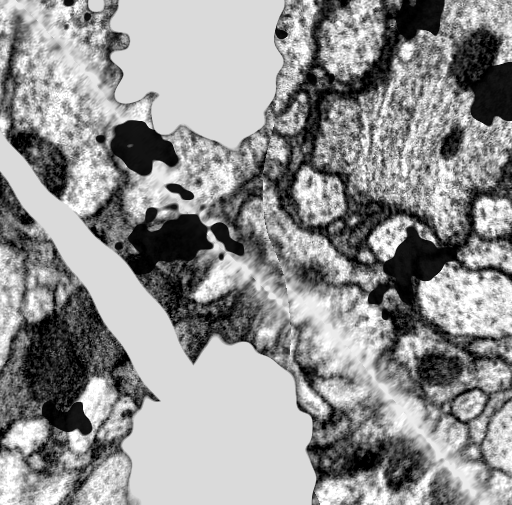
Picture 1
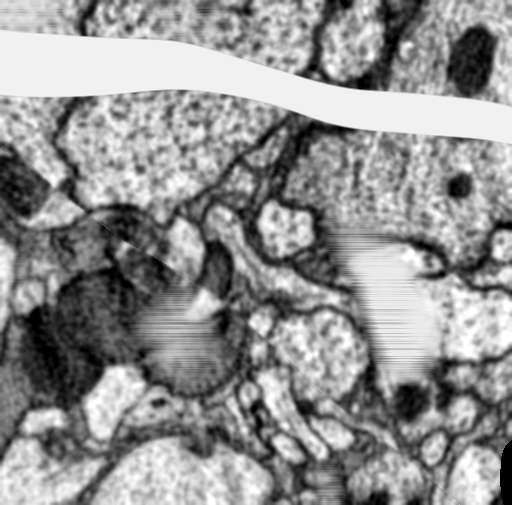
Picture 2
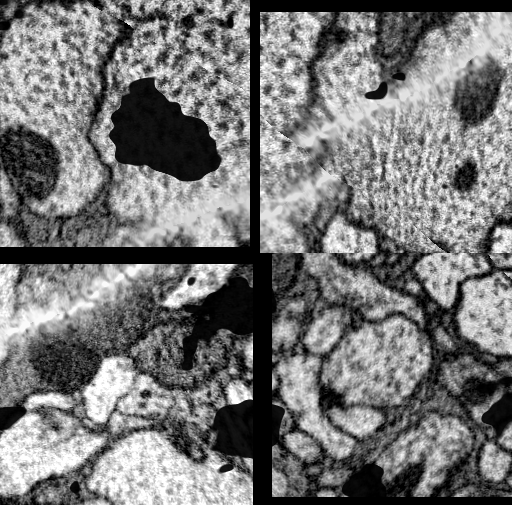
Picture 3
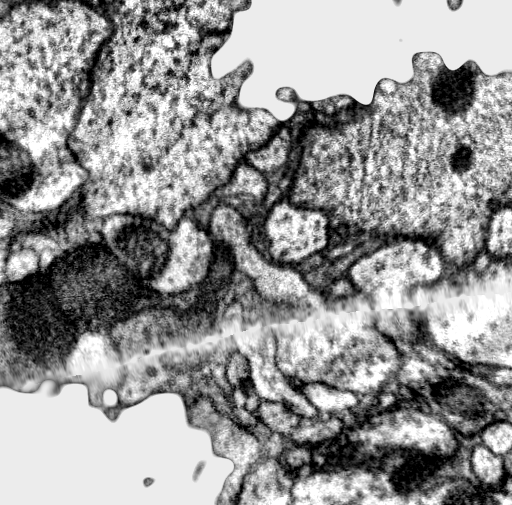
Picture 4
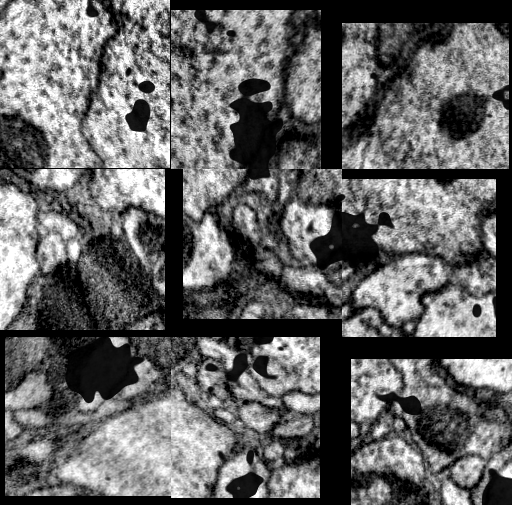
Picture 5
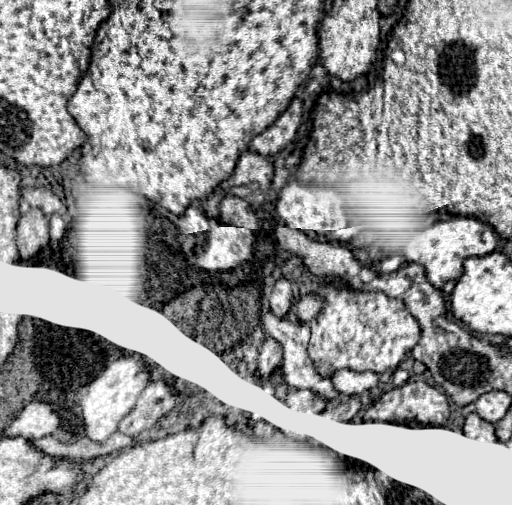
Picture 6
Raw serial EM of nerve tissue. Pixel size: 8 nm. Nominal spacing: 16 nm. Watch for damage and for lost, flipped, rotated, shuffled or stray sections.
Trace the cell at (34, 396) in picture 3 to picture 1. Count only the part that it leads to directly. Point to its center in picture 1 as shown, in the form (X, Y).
(29, 435)

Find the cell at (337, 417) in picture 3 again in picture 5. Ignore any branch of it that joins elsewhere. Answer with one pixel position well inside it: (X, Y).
(303, 403)

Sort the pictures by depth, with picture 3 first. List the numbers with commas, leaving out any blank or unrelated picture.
3, 2, 1, 4, 6, 5

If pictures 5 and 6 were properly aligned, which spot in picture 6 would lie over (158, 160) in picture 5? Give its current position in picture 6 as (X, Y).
(143, 140)

